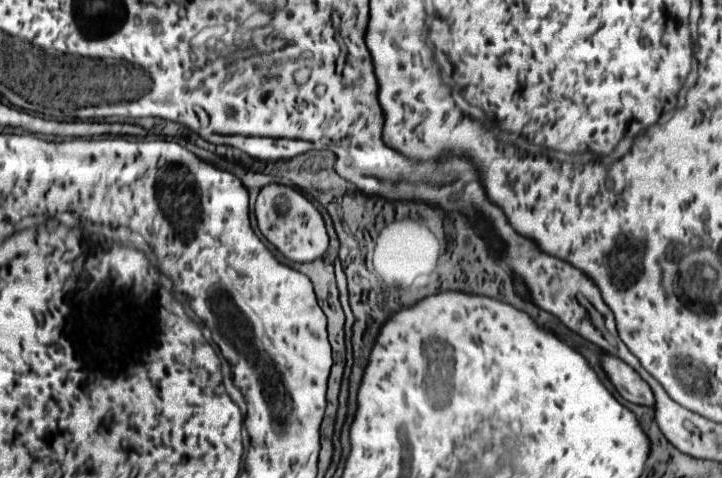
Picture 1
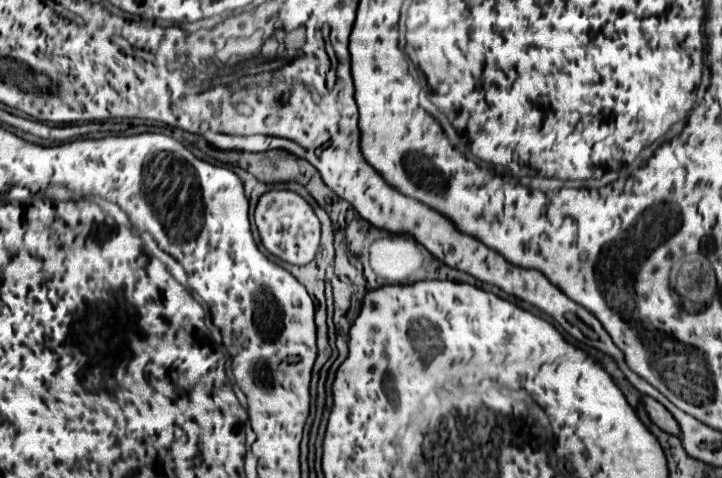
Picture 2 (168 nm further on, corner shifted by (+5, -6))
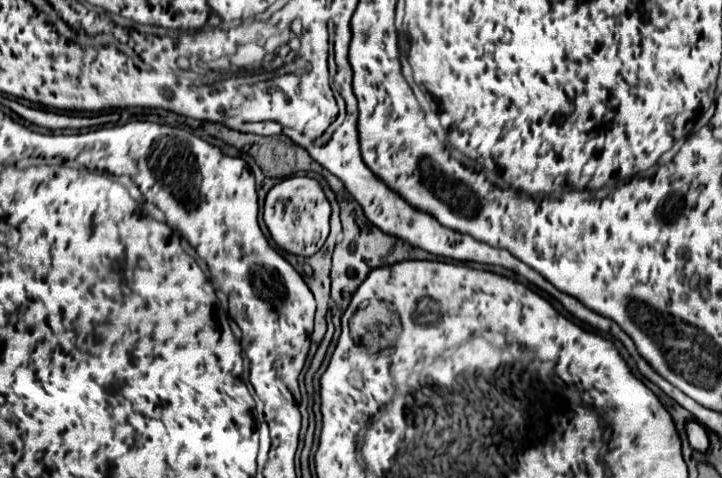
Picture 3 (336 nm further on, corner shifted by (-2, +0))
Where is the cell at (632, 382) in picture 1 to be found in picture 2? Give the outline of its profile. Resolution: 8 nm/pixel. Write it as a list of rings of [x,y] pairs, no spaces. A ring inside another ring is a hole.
[[[644,396],[644,406],[646,406],[646,412],[648,412],[650,420],[652,420],[658,428],[662,428],[662,430],[668,432],[668,434],[680,436],[680,426],[678,426],[678,422],[672,418],[672,414],[670,414],[660,402],[656,402],[656,400],[650,398],[650,396]]]

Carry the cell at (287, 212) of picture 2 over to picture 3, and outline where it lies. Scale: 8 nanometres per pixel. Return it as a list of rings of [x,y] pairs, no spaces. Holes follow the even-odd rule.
[[[309,176],[285,178],[279,184],[275,184],[265,198],[263,220],[269,228],[271,238],[275,240],[277,246],[295,256],[313,256],[315,252],[321,250],[329,234],[329,216],[331,216],[329,200],[325,198],[317,180]]]

